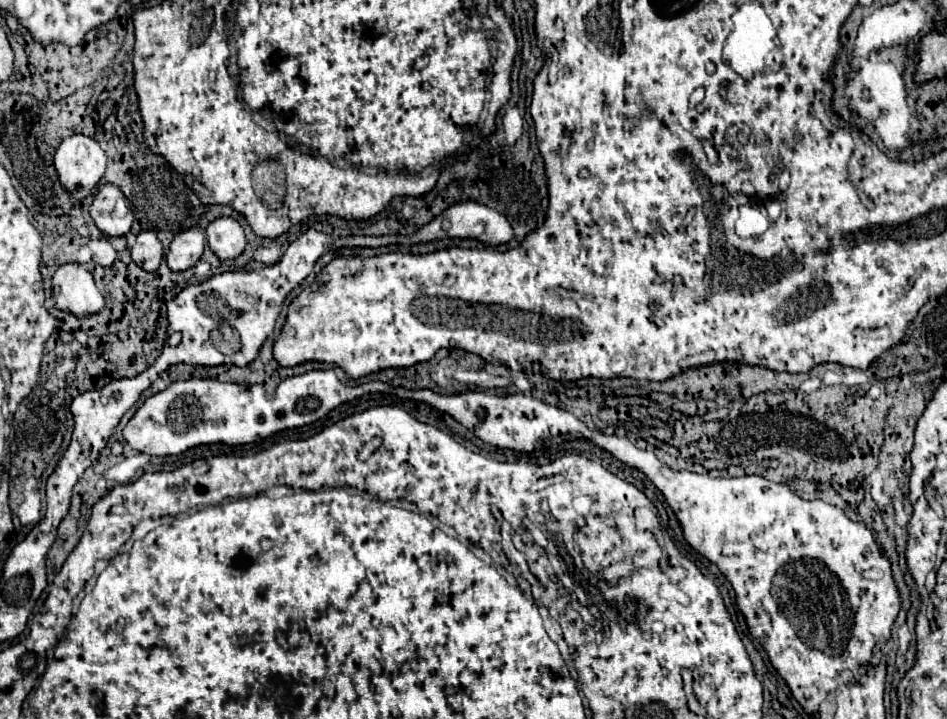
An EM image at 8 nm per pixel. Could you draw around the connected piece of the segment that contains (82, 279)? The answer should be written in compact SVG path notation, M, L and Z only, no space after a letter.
M67 263L57 269L53 275L51 297L57 309L75 317L95 315L105 305L93 275L79 263Z

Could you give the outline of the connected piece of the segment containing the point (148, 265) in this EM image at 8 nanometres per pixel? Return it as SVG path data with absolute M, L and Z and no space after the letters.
M141 231L131 247L131 259L145 271L155 271L163 259L163 245L153 231Z

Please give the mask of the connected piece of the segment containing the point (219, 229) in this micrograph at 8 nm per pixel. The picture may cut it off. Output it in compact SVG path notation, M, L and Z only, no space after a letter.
M221 217L207 227L207 243L219 261L225 261L239 257L245 251L247 239L243 227L235 219Z

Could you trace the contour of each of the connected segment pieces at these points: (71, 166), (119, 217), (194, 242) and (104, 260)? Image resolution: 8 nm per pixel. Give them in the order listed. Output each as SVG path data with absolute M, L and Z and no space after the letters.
M85 135L63 139L55 153L55 169L63 187L75 197L85 199L105 173L107 155L99 143Z
M103 185L91 205L91 217L107 237L123 237L133 223L131 207L117 185Z
M193 227L173 239L165 261L171 271L185 271L191 269L201 259L203 249L205 249L205 235L199 227Z
M93 239L89 241L89 247L93 251L93 261L101 267L111 267L117 259L117 251L111 247L107 239Z

